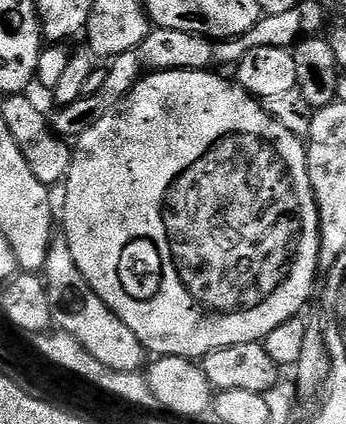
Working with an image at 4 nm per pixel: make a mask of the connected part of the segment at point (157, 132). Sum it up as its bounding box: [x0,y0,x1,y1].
[60,69,320,359]

